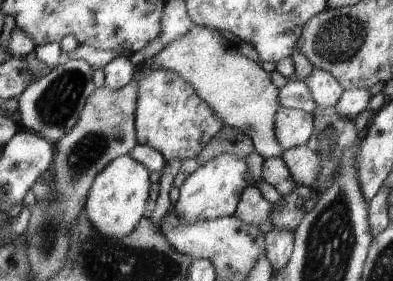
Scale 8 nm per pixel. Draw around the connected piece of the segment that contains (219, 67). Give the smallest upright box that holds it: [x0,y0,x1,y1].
[137,25,284,158]

